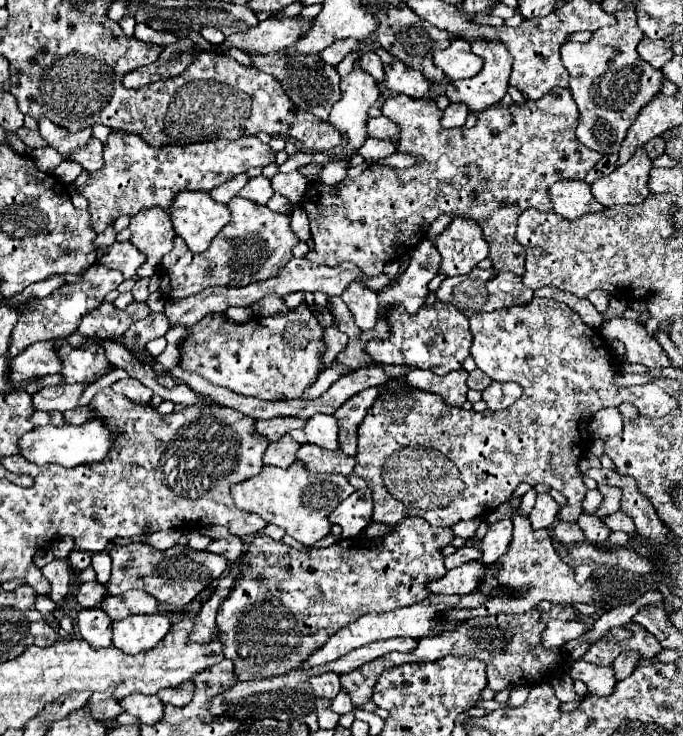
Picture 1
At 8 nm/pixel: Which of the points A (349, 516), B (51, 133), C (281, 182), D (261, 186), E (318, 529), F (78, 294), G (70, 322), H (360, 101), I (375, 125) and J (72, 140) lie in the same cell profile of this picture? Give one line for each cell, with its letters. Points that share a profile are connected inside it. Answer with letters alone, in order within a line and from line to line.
A
B J
C
D
E
F G
H
I

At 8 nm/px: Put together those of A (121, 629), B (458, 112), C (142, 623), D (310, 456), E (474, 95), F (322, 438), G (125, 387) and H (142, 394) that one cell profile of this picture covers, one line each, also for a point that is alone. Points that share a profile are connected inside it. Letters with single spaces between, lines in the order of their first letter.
A C
B
D
E
F
G H

